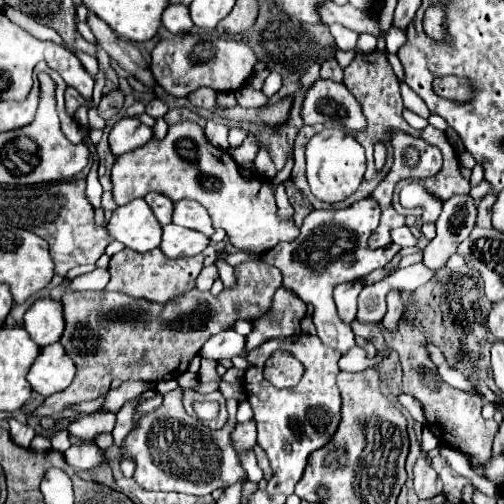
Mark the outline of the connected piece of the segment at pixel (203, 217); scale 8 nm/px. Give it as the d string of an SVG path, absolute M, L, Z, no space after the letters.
M181 199L175 203L175 211L173 211L173 223L187 227L187 229L195 229L201 231L205 235L213 235L213 227L211 227L211 217L207 213L207 209L197 203L197 201L187 201Z

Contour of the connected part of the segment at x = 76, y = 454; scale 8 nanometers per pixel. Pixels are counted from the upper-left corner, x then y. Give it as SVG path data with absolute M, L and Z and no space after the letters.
M95 443L73 445L73 447L69 447L63 455L65 455L65 461L67 461L71 467L79 467L79 469L85 469L85 471L103 465L103 461L107 459L105 453L103 453Z

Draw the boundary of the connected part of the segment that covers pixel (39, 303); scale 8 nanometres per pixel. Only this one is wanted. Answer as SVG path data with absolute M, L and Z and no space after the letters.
M51 297L37 299L31 309L25 313L23 327L39 347L47 347L61 339L65 329L63 305Z

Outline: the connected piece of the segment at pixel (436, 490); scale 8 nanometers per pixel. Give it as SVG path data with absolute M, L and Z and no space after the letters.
M419 457L413 469L413 483L415 483L415 493L419 499L431 499L443 491L441 479L431 467L431 461L427 457Z

